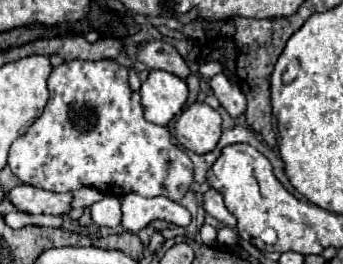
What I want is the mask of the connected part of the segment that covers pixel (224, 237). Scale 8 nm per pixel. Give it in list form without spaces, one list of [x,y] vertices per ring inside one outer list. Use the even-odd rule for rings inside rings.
[[[221,228],[219,230],[219,244],[225,244],[225,246],[229,246],[229,248],[233,248],[233,246],[237,246],[239,244],[239,234],[233,230],[233,228]]]

